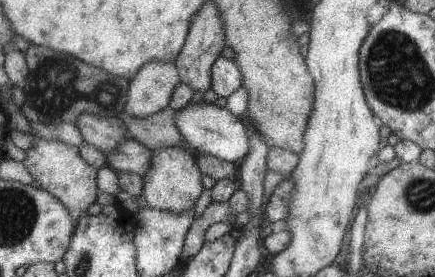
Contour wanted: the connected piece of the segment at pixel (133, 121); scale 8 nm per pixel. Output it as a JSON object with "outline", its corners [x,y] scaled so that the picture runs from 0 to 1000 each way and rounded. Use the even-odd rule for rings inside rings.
{"outline":[[[384,383],[338,422],[297,422],[283,401],[269,422],[287,448],[292,495],[331,520],[347,545],[361,531],[432,534],[430,513],[421,509],[416,480],[407,473],[398,415],[402,401]]]}

